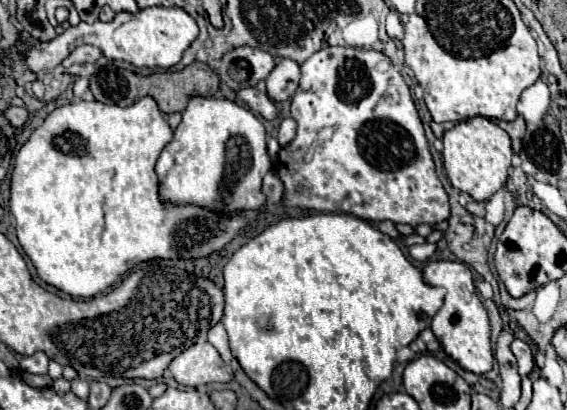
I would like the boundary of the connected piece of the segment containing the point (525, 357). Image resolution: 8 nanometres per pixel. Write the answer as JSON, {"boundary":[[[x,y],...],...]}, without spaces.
{"boundary":[[[514,339],[514,343],[512,343],[512,353],[514,353],[514,355],[516,355],[516,359],[518,359],[520,375],[524,377],[524,375],[532,373],[532,369],[534,369],[534,355],[532,355],[530,347],[528,347],[524,341]]]}

